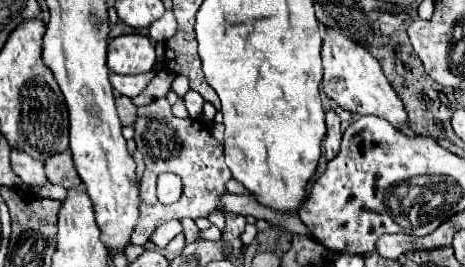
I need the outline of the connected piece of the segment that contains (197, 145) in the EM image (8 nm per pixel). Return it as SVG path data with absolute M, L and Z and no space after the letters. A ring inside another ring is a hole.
M158 98L150 102L148 106L138 108L138 120L136 120L136 134L134 134L136 146L144 154L144 176L142 176L142 188L140 194L144 198L142 204L142 218L132 232L132 244L146 244L152 236L152 224L158 220L182 220L184 216L190 216L192 220L200 216L208 216L216 210L216 204L220 200L220 194L226 192L224 184L232 178L228 166L224 164L222 144L210 134L208 126L204 126L200 120L192 118L176 118L170 110L170 104L166 98ZM162 172L176 172L182 178L182 196L172 206L164 206L156 192L152 190L152 176L158 176Z

